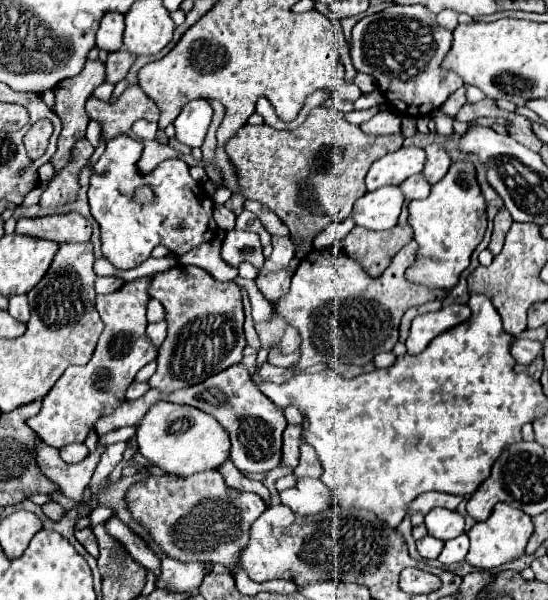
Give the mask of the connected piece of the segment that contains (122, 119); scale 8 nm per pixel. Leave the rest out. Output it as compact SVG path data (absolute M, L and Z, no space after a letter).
M139 86L127 88L115 104L101 102L91 96L85 108L87 114L101 124L107 140L127 132L133 126L133 122L141 118L149 122L155 122L159 118L159 110L155 102L151 102L151 99L141 92Z

